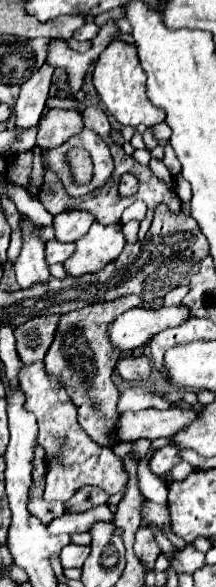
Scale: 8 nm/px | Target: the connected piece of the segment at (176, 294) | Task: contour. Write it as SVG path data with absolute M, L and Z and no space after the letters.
M177 286L177 288L173 288L173 290L163 298L163 306L179 304L187 292L189 292L189 286Z

